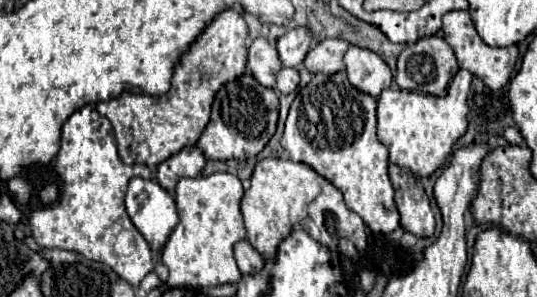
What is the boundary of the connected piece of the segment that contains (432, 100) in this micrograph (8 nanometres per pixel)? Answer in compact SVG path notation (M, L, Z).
M459 69L453 77L451 87L445 97L403 91L403 89L385 89L377 99L377 121L379 121L379 141L389 149L389 161L411 169L419 179L435 173L451 155L453 145L467 131L467 113L469 107L467 98L471 73Z

